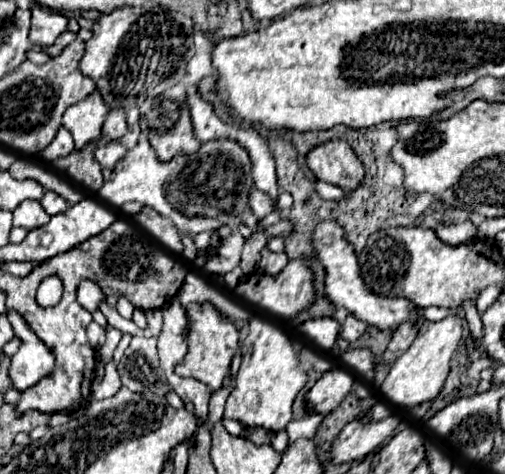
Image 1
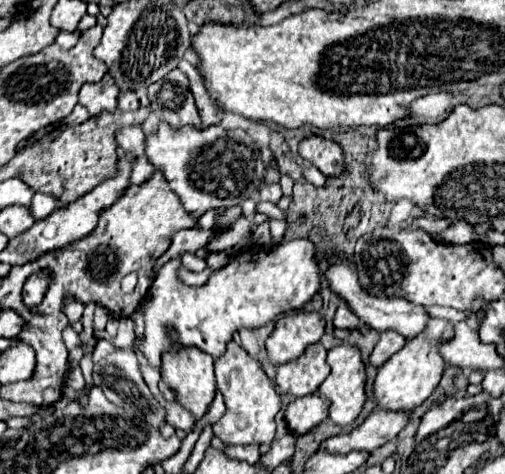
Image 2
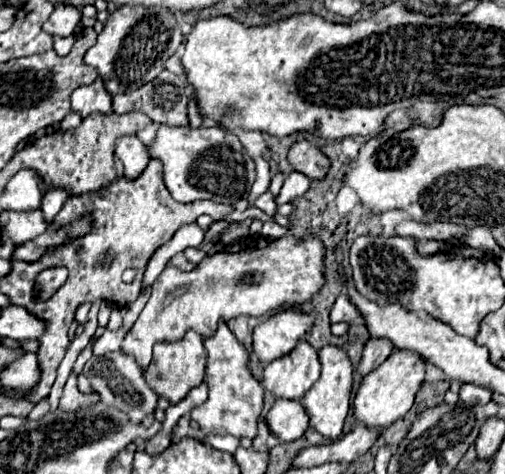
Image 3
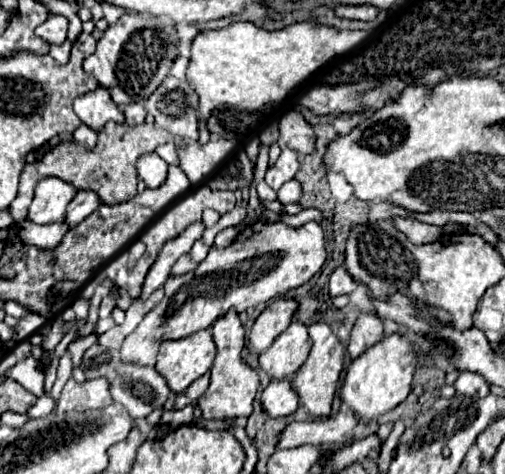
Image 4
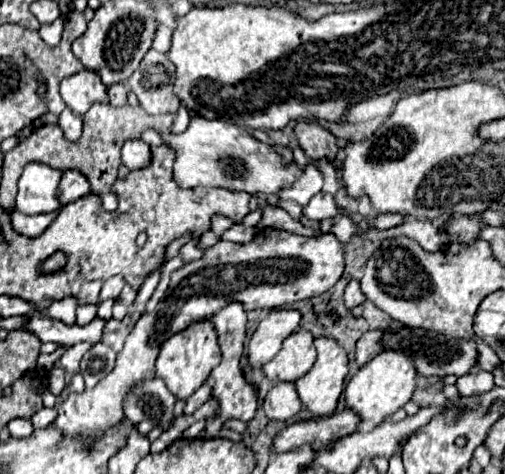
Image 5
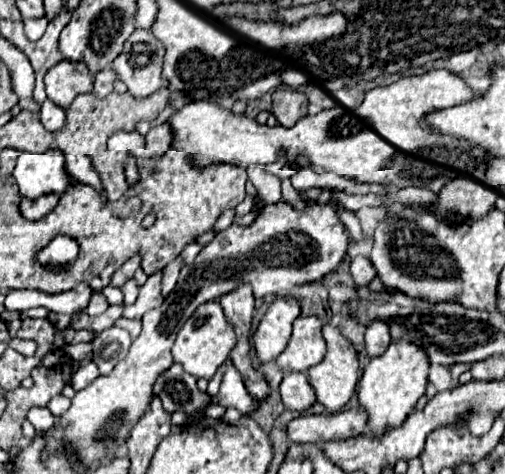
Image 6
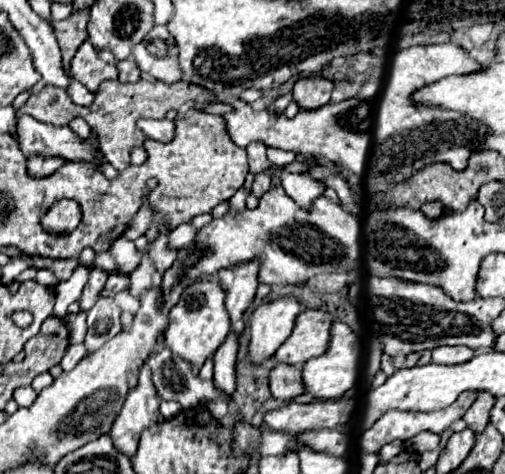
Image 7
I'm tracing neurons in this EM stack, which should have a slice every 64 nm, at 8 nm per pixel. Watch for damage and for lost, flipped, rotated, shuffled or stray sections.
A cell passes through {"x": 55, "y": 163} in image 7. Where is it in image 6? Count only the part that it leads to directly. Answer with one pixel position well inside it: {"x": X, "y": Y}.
{"x": 33, "y": 210}

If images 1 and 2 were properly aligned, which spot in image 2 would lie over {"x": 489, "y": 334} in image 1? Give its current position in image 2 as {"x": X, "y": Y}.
{"x": 484, "y": 337}

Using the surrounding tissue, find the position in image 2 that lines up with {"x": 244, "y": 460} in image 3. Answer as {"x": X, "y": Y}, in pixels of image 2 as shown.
{"x": 261, "y": 463}

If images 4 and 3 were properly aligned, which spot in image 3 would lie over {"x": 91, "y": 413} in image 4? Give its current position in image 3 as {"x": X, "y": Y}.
{"x": 89, "y": 418}

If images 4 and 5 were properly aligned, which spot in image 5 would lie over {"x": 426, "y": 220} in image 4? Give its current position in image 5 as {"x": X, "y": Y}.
{"x": 437, "y": 226}

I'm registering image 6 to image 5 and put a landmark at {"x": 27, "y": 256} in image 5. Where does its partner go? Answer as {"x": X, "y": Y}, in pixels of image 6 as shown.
{"x": 29, "y": 248}

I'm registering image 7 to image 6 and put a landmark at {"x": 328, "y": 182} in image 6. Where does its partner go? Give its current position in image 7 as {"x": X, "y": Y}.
{"x": 329, "y": 174}

